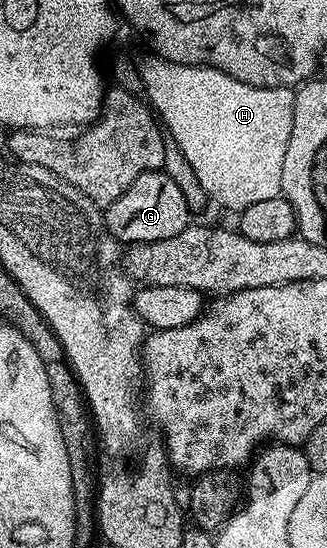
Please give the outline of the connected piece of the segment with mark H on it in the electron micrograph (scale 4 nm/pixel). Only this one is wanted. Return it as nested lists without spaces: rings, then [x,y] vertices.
[[[158,56],[150,57],[137,66],[142,93],[152,111],[161,119],[173,146],[188,161],[208,199],[238,212],[260,200],[280,197],[281,164],[285,164],[285,148],[293,128],[295,90],[289,86],[265,88],[245,84],[212,66],[190,66]]]

